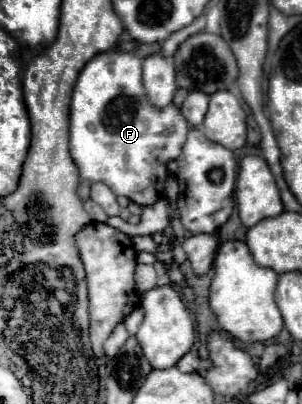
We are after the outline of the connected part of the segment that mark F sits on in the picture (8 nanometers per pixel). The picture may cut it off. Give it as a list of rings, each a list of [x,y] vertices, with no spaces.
[[[101,53],[81,71],[71,101],[69,151],[87,183],[107,183],[115,195],[151,205],[163,195],[167,161],[181,153],[189,125],[175,105],[163,111],[149,105],[141,85],[141,59],[133,53]]]

